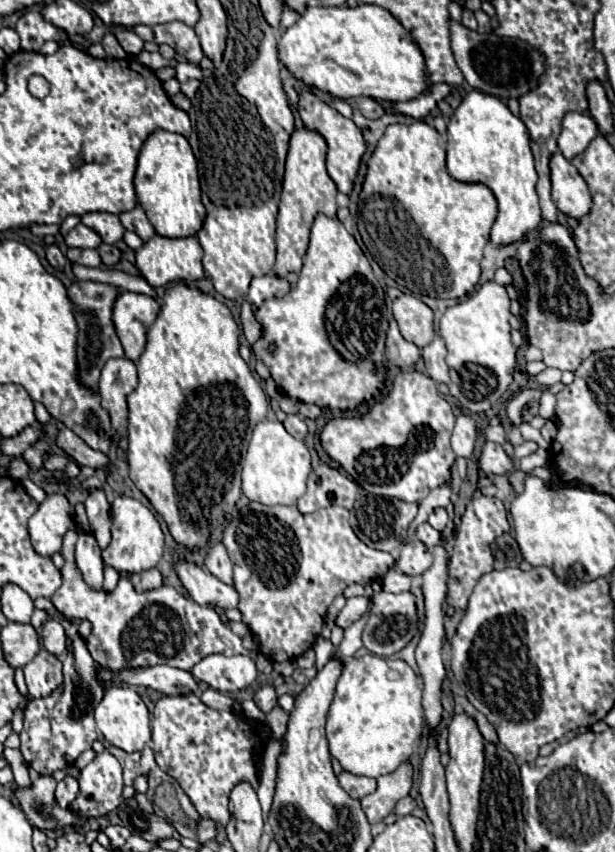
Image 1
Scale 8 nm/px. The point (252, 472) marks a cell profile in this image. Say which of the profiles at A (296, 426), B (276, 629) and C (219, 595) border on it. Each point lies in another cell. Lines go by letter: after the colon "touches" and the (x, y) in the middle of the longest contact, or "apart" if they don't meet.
A: touches (291, 434)
B: touches (272, 505)
C: apart

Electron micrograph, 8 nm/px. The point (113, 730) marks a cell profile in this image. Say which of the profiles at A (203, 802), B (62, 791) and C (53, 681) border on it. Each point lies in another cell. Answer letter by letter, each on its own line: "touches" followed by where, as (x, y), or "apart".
A: touches (150, 728)
B: apart
C: apart

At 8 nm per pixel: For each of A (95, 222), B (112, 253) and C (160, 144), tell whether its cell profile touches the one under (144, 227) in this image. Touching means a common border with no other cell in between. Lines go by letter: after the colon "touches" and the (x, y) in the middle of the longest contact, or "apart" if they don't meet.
A: touches (121, 223)
B: apart
C: touches (147, 218)

